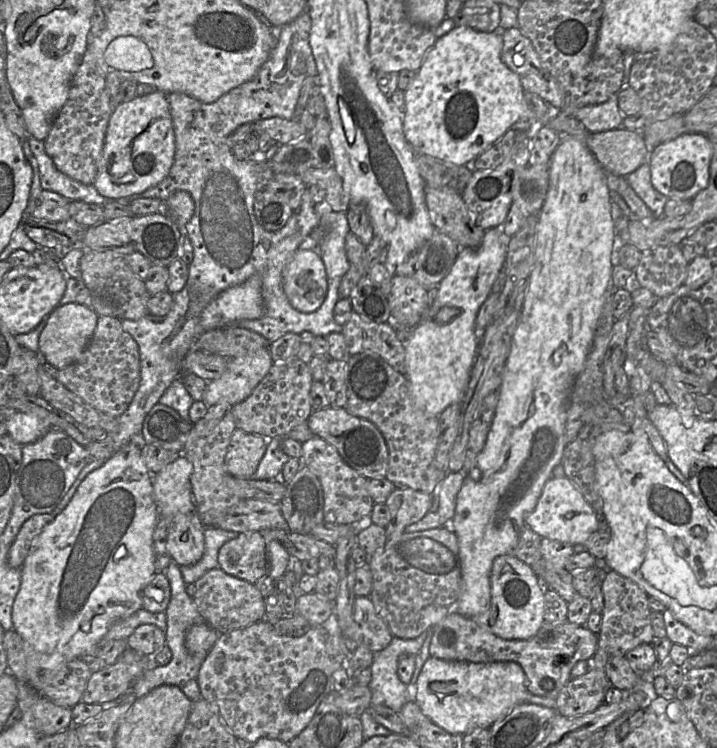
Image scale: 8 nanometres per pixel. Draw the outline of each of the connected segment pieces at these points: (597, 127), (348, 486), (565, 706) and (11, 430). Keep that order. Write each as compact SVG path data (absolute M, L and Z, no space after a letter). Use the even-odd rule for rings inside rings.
M618 93L604 103L581 107L574 111L572 116L592 133L618 129L623 121L623 114L618 106Z
M317 436L302 443L300 460L321 483L324 523L360 526L368 521L375 505L368 491L368 482L371 479L366 479L347 465L332 445Z
M591 668L584 675L571 679L556 698L556 711L564 717L576 717L596 710L605 703L605 695L612 687L605 670Z
M16 412L5 421L7 434L21 446L33 443L53 429L48 419Z

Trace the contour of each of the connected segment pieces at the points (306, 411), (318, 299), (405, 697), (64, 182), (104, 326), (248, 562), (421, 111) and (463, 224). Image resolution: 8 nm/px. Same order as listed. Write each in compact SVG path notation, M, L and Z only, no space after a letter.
M296 357L273 363L252 393L232 407L236 428L260 435L267 440L286 437L294 427L307 421L313 412L310 399L313 381L308 364Z
M298 248L283 270L282 282L293 308L303 313L318 310L328 291L325 266L319 251Z
M428 630L409 640L393 637L385 649L374 653L369 683L371 705L385 705L398 713L410 700L410 689L398 676L398 662L403 655L417 655L427 634Z
M32 136L28 139L29 147L38 163L41 187L56 192L70 201L82 201L102 205L114 201L98 193L93 184L85 185L59 171L44 148L44 141Z
M99 316L97 326L80 358L58 371L57 380L86 404L108 416L119 418L129 407L141 379L139 347L124 331L117 317Z
M244 532L218 552L218 567L233 577L256 584L267 576L267 542L260 532Z
M455 26L447 34L437 38L414 80L405 90L403 132L416 153L456 166L470 165L514 124L520 120L534 121L518 75L502 61L502 47L500 31L480 32L466 26Z
M425 187L425 202L436 230L450 237L460 248L477 248L485 230L476 225L461 195L448 189Z

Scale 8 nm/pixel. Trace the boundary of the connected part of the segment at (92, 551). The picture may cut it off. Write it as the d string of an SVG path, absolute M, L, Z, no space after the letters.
M132 442L126 444L118 452L116 452L110 459L108 459L100 468L92 471L85 477L85 479L81 482L75 494L73 495L67 506L64 508L64 510L60 514L58 514L48 525L46 525L42 530L42 532L34 539L31 550L21 567L21 585L15 597L12 607L12 622L13 622L13 630L17 632L19 636L26 643L30 644L35 650L48 654L61 653L66 659L78 659L78 658L80 659L80 656L83 653L90 652L94 646L97 646L97 643L100 641L101 638L105 636L105 634L109 631L109 629L114 623L129 617L130 615L132 615L133 613L142 608L142 591L151 582L151 580L156 574L153 533L157 524L157 508L152 487L152 477L153 476L149 473L143 461L141 455L141 447Z

